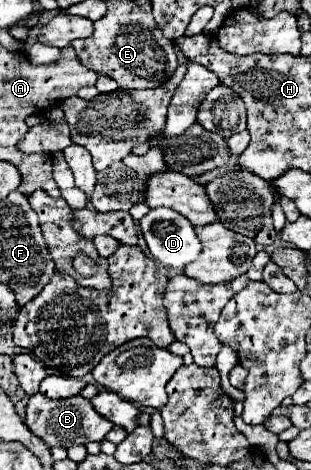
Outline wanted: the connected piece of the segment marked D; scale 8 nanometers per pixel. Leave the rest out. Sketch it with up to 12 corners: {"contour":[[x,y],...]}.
{"contour":[[173,209],[139,223],[151,255],[183,271],[201,255],[193,225]]}

